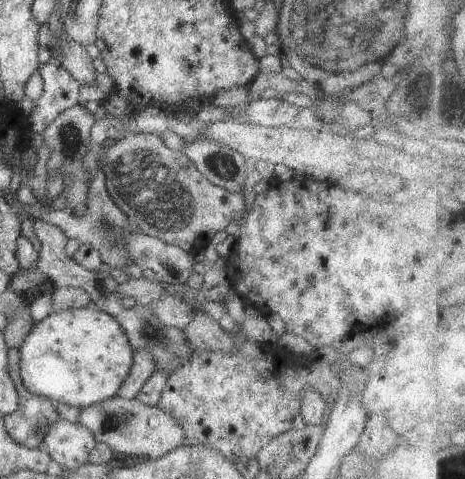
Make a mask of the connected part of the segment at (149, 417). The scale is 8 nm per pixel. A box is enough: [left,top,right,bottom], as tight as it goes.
[79,396,185,459]

